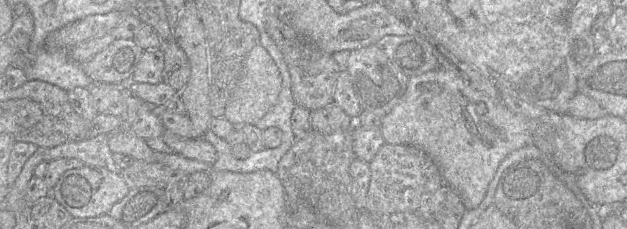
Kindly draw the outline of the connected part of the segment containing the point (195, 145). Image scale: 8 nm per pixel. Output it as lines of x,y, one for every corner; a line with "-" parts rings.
166,130
162,139
173,152
186,158
202,161
210,165
214,165
218,160
215,147
204,138
185,139

